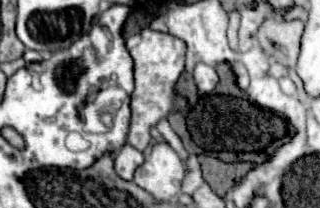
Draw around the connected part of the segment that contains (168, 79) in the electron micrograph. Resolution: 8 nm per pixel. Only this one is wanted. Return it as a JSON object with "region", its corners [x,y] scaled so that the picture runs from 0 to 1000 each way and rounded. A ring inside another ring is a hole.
{"region":[[[447,135],[441,202],[409,231],[409,269],[419,298],[419,433],[409,452],[409,615],[397,683],[447,731],[472,673],[466,615],[484,606],[497,567],[516,567],[534,519],[578,519],[578,481],[547,471],[541,433],[559,356],[578,337],[578,212],[534,163]]]}

